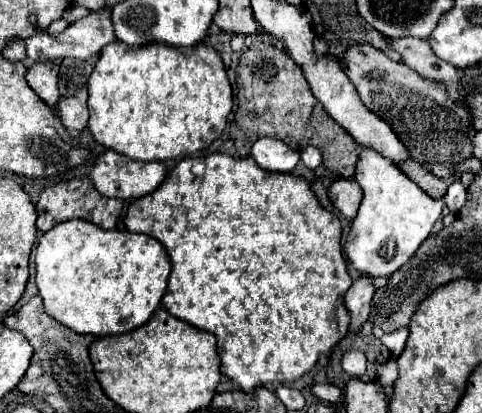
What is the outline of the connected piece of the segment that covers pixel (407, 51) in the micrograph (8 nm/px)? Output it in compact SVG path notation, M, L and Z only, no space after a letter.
M386 38L388 46L402 54L404 64L412 66L418 74L424 74L424 78L432 78L436 82L442 82L448 86L448 92L452 98L458 98L458 70L440 60L436 54L432 54L432 48L428 40L422 38Z

